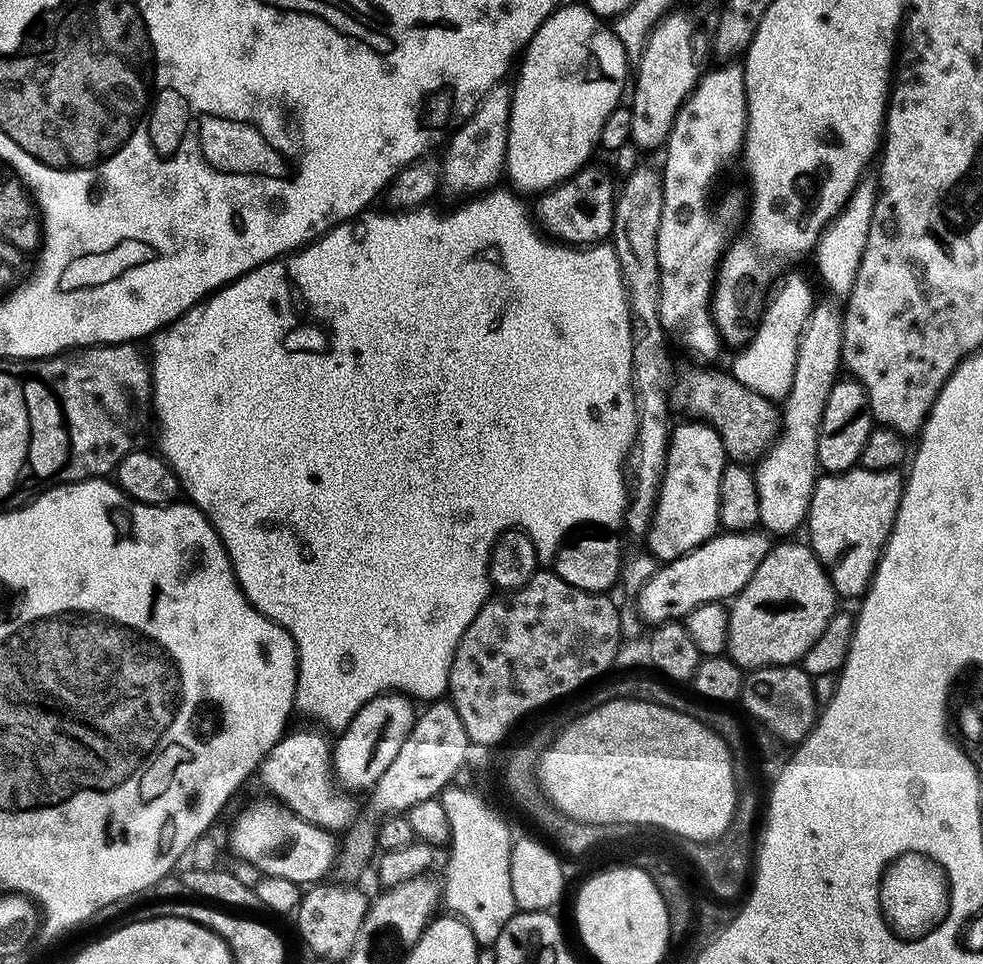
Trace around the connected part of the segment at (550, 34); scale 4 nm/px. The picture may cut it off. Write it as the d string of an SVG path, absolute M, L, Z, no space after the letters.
M580 3L568 4L565 8L564 5L557 7L556 11L542 22L542 26L536 31L534 38L528 43L528 47L524 49L522 59L518 64L519 68L520 77L517 78L516 84L514 83L512 88L512 109L508 119L508 145L506 146L506 162L504 163L506 180L509 180L507 183L517 193L536 192L535 194L543 194L548 189L555 188L556 185L563 184L565 180L569 180L578 169L585 167L591 161L588 159L591 158L592 151L597 151L600 135L602 134L602 126L606 123L606 118L610 118L610 114L614 109L621 107L622 100L620 100L620 95L623 92L625 95L626 85L630 80L630 63L623 50L622 42L615 36L613 29L603 19L596 16L591 9Z

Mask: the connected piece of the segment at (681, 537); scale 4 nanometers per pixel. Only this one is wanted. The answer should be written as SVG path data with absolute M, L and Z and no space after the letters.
M688 418L685 424L675 425L668 438L668 454L664 473L660 482L656 509L652 514L652 522L646 533L647 551L657 561L667 562L674 558L682 558L690 550L702 546L711 536L717 535L721 527L719 518L719 484L722 482L723 470L726 465L724 443L717 432L703 420Z

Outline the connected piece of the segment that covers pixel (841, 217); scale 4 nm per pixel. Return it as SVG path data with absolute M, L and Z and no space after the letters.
M862 178L856 183L856 189L850 194L843 210L824 227L814 249L816 268L820 271L820 280L840 298L847 298L856 281L856 271L866 248L866 238L872 225L872 210L876 205L878 184L875 179Z

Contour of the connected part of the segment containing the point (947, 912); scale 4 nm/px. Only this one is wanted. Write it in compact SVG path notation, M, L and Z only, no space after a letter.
M908 848L908 852L896 852L892 860L884 860L880 872L884 872L884 884L876 888L876 912L880 912L884 928L900 944L920 944L920 940L936 936L944 928L944 920L952 916L952 872L948 872L948 864L940 864L932 852Z

